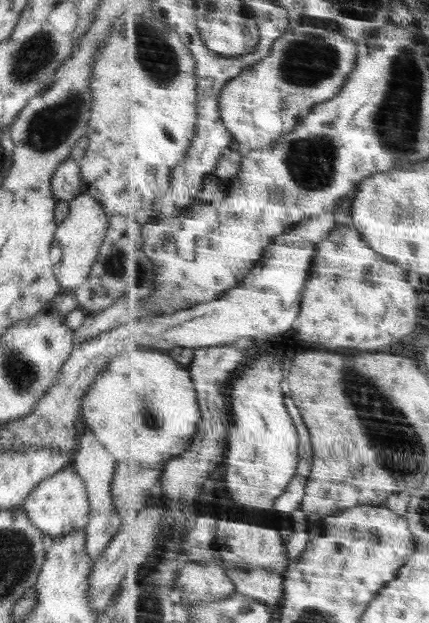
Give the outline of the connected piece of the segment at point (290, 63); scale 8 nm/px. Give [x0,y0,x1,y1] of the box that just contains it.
[220,28,360,149]

